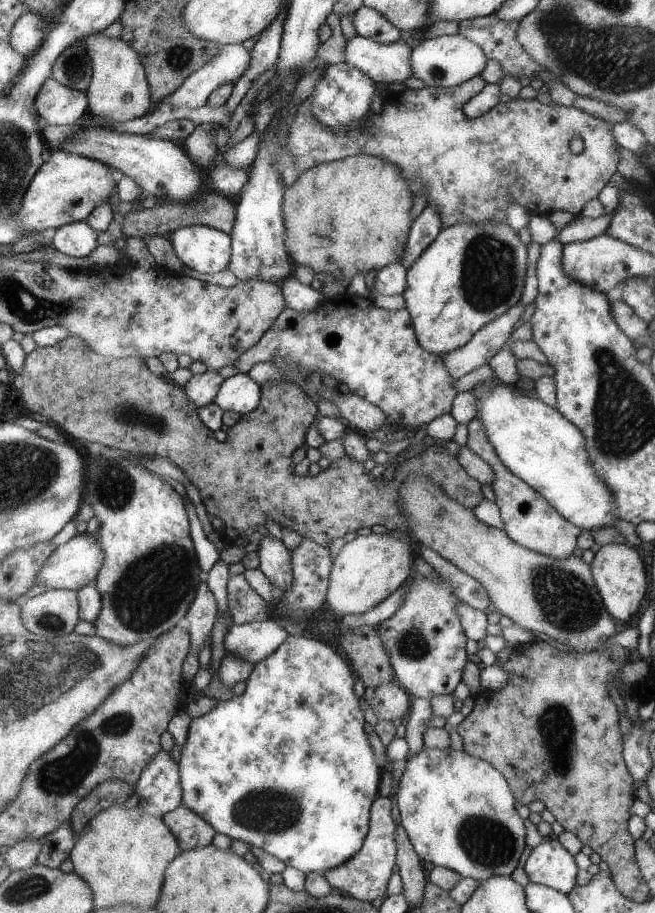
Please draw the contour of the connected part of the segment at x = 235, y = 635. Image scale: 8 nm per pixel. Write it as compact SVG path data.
M272 615L266 621L233 625L223 637L224 650L250 665L269 656L287 638L287 632Z

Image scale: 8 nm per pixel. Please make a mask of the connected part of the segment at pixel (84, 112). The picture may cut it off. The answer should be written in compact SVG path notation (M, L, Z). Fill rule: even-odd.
M49 77L35 99L41 118L50 124L77 124L89 117L88 93L62 85L55 77Z

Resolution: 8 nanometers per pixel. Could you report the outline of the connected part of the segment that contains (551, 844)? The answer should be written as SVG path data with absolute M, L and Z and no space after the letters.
M546 839L533 847L523 868L529 882L552 888L564 895L577 885L579 868L575 858L557 840Z

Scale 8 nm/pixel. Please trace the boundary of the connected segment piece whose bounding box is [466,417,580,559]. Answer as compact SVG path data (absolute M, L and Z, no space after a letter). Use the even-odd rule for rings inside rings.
M477 417L467 422L466 446L483 462L486 462L493 472L490 486L494 494L494 501L500 509L502 529L505 534L508 534L513 542L554 559L567 558L571 553L575 553L573 550L575 538L580 528L565 520L538 491L533 490L533 487L530 487L523 479L517 478L517 475L504 466L483 428L482 422Z

